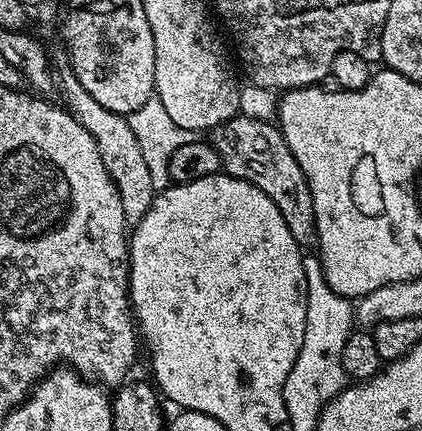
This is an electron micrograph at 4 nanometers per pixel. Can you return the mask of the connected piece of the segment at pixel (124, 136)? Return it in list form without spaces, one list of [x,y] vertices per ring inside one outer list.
[[[69,66],[63,67],[62,73],[57,73],[56,80],[60,85],[60,92],[62,88],[63,98],[66,99],[65,107],[74,113],[74,119],[80,122],[80,126],[84,126],[84,130],[88,130],[88,134],[94,136],[96,146],[100,150],[100,158],[104,158],[104,166],[120,194],[127,225],[138,224],[152,206],[156,191],[152,186],[147,163],[144,162],[143,153],[140,151],[140,144],[136,142],[136,135],[133,134],[127,117],[123,113],[100,106],[100,102],[96,102],[96,98],[92,98],[92,94],[88,94],[88,90],[80,86],[76,74]]]

